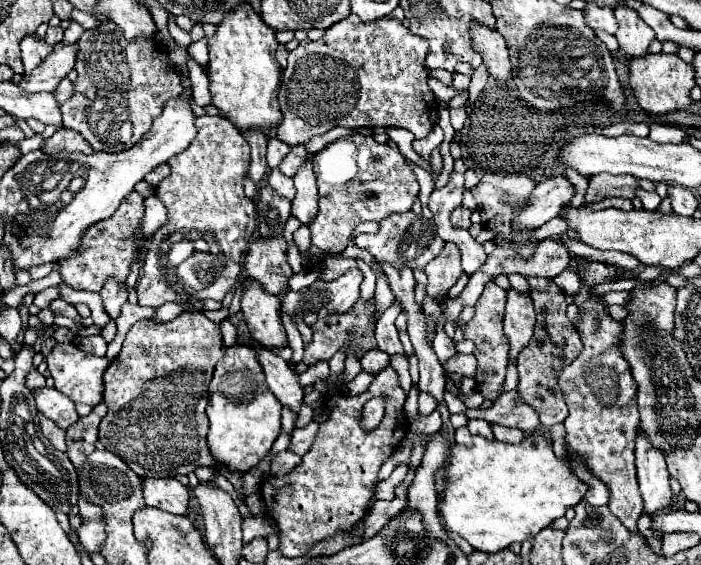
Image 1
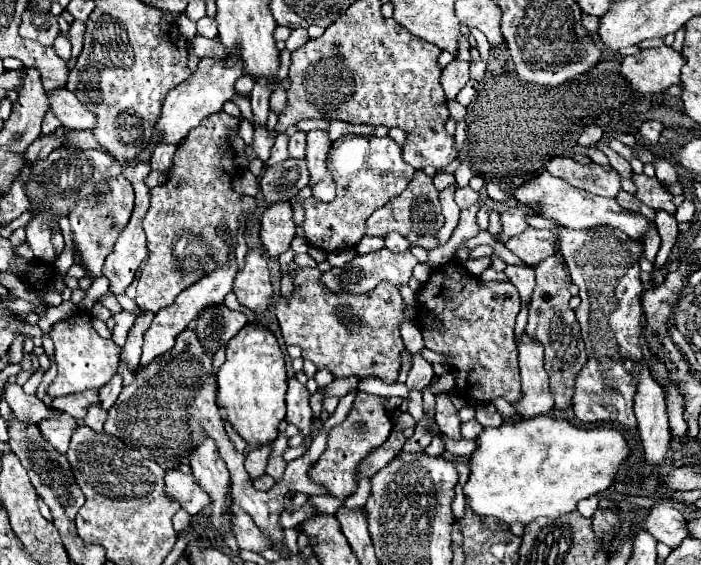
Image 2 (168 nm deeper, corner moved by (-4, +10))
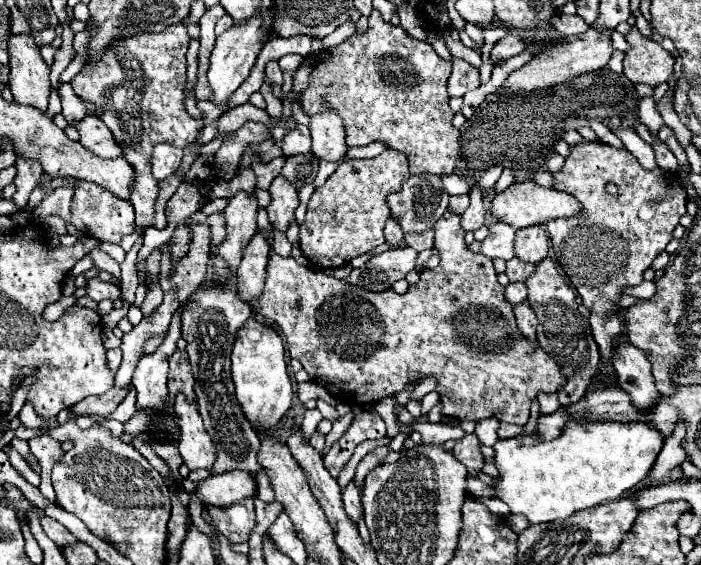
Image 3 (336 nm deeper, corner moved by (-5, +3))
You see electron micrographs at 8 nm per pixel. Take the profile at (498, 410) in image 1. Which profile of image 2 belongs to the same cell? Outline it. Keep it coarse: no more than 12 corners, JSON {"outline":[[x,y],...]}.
{"outline":[[523,334],[517,350],[521,418],[549,414],[553,396],[543,348]]}

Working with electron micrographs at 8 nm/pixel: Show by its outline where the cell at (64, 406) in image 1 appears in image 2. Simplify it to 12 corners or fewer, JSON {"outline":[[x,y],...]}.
{"outline":[[99,392],[53,398],[51,406],[81,420]]}

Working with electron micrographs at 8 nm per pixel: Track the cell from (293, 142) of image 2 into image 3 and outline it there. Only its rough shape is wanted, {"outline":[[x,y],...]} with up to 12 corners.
{"outline":[[306,125],[286,131],[282,151],[286,157],[310,151]]}

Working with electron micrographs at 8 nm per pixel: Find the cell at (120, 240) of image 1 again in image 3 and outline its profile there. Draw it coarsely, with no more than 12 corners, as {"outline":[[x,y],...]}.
{"outline":[[76,183],[70,217],[78,231],[120,243],[136,229],[132,203]]}

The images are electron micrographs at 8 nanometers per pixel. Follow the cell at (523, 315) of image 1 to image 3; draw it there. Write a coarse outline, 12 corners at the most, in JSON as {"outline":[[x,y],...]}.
{"outline":[[518,257],[506,261],[508,279],[526,281],[534,273],[532,263]]}

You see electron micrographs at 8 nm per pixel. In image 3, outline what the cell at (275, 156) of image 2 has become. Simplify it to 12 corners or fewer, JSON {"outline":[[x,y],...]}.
{"outline":[[284,157],[270,163],[252,163],[258,189],[268,189],[280,175]]}

